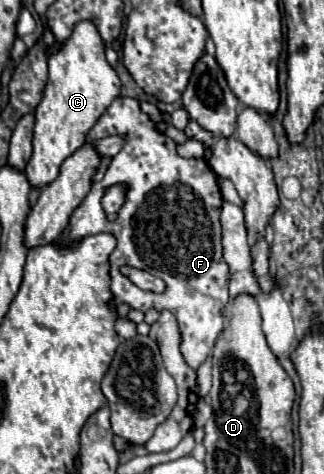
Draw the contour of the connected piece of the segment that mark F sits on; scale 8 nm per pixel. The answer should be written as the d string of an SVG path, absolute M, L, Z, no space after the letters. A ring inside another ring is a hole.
M119 97L111 103L111 107L103 113L103 117L97 121L97 125L89 131L89 139L103 139L123 135L125 145L123 149L111 159L103 181L93 183L87 197L81 201L81 205L73 211L69 221L69 231L63 235L61 243L65 247L71 247L71 243L77 243L85 235L93 235L99 231L109 231L117 237L117 247L111 255L111 309L117 309L119 305L129 305L131 309L147 311L147 309L169 309L179 323L181 329L181 353L185 361L197 369L205 357L213 351L213 345L225 325L223 309L229 303L227 293L227 265L221 255L221 225L219 225L219 209L221 209L221 191L217 185L217 175L211 171L209 163L205 159L183 159L175 151L175 141L161 133L155 125L155 121L141 111L137 99ZM111 185L125 185L125 203L117 211L117 219L109 221L105 215L105 209L101 205L103 191ZM121 267L135 267L141 271L147 271L151 275L161 277L167 283L167 289L163 293L149 293L139 289L121 273Z

